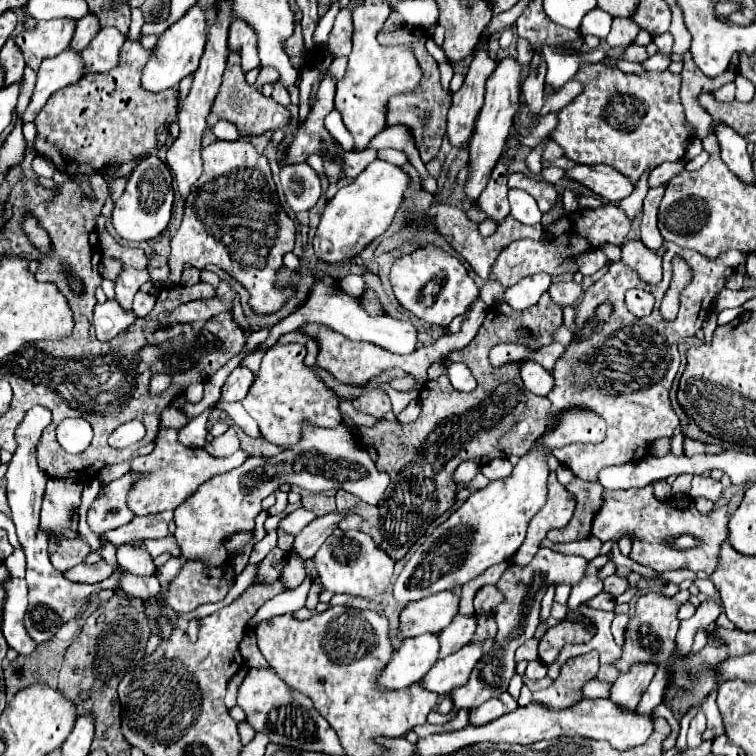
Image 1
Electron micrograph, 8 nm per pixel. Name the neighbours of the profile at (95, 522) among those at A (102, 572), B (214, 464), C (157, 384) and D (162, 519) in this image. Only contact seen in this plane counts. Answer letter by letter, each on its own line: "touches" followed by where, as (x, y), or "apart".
A: apart
B: touches (126, 497)
C: apart
D: touches (119, 526)

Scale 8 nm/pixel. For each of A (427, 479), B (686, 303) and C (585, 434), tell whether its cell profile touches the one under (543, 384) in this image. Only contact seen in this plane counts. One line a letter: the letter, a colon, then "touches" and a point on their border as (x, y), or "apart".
A: touches (525, 388)
B: touches (553, 383)
C: apart

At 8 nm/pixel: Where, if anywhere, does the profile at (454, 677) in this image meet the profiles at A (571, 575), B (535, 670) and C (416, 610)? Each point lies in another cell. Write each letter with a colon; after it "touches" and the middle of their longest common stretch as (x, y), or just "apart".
A: touches (469, 675)
B: apart
C: apart

